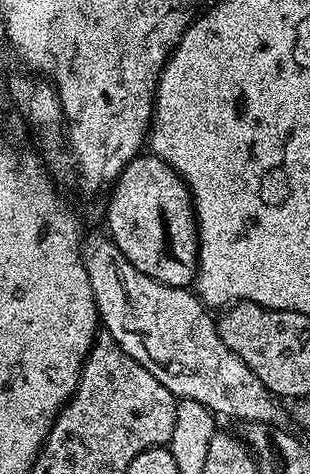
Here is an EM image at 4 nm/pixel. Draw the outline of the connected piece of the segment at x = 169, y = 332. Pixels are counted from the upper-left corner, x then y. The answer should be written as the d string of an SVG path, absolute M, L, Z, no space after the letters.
M102 235L85 236L81 250L82 264L86 267L94 300L97 301L99 320L105 332L113 337L124 353L144 365L177 399L195 400L220 417L242 419L244 423L285 426L287 410L285 413L281 407L283 404L256 377L256 373L220 340L217 322L197 294L189 288L164 285L148 277L148 273L140 273L140 269L136 269L136 265L132 265L132 261L120 253L113 239Z

